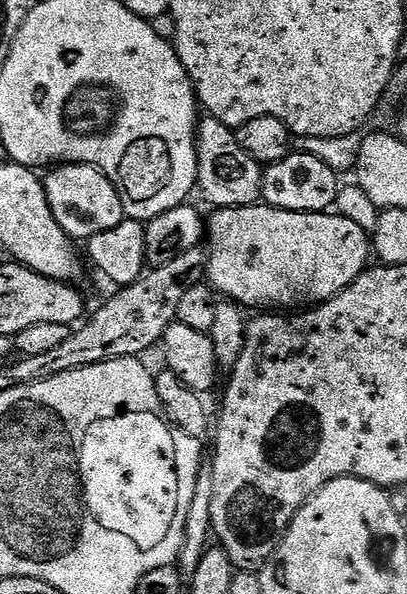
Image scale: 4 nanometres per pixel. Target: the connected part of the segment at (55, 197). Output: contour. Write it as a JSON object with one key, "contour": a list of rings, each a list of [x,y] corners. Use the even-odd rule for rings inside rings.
{"contour":[[[59,164],[47,174],[50,175],[45,175],[44,181],[52,216],[56,216],[56,224],[64,228],[69,238],[88,240],[96,236],[96,232],[108,232],[108,228],[116,228],[116,224],[122,222],[124,215],[120,196],[98,167]]]}

